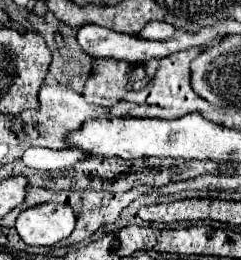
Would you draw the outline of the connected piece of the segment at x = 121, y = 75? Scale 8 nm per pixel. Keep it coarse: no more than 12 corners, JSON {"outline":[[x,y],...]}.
{"outline":[[92,59],[82,95],[110,107],[126,97],[134,63]]}

